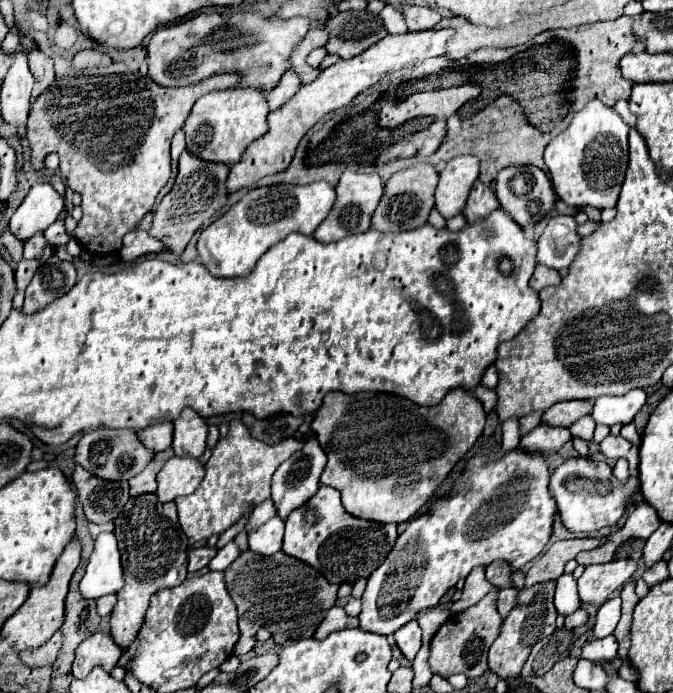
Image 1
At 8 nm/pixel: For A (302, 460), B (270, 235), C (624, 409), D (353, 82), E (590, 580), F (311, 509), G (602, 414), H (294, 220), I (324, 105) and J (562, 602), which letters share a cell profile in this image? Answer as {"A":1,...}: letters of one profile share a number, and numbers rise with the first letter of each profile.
{"A":1,"B":2,"C":3,"D":4,"E":5,"F":6,"G":3,"H":2,"I":4,"J":7}

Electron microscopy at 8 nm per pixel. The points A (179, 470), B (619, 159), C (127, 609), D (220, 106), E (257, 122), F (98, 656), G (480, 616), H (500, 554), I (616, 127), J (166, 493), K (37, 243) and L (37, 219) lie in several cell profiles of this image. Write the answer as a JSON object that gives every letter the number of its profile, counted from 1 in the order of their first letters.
{"A":1,"B":2,"C":3,"D":4,"E":4,"F":5,"G":6,"H":7,"I":2,"J":1,"K":8,"L":9}

